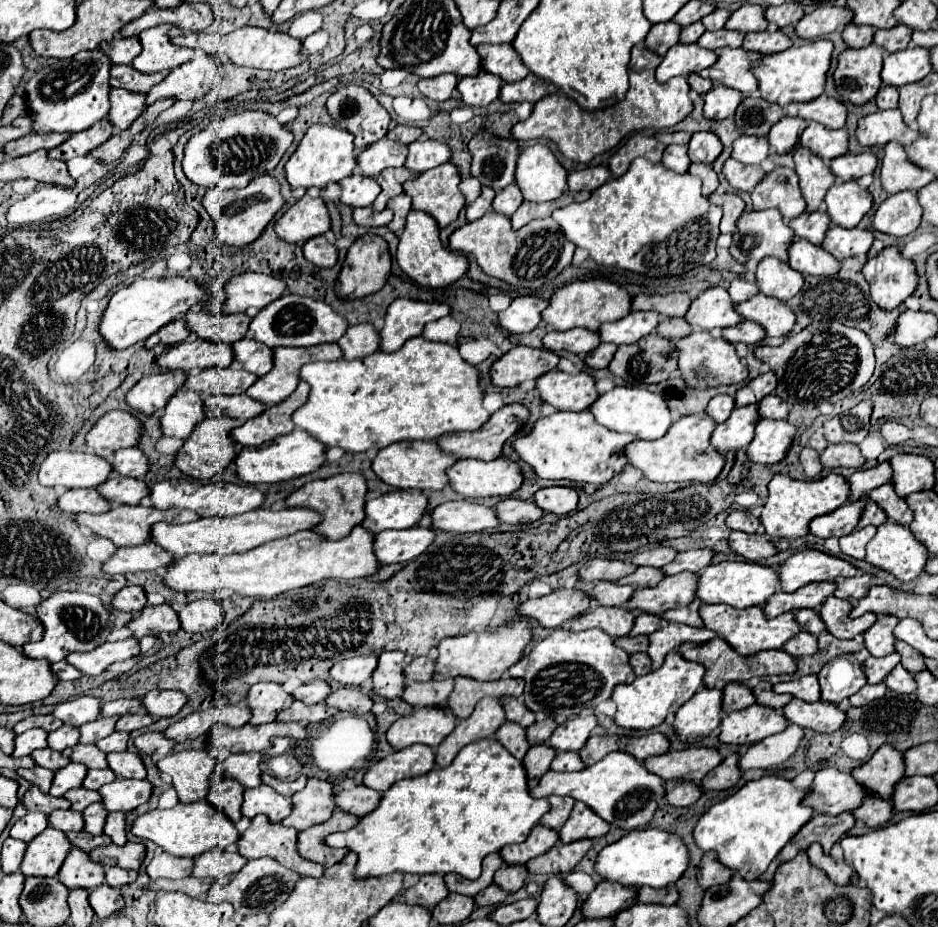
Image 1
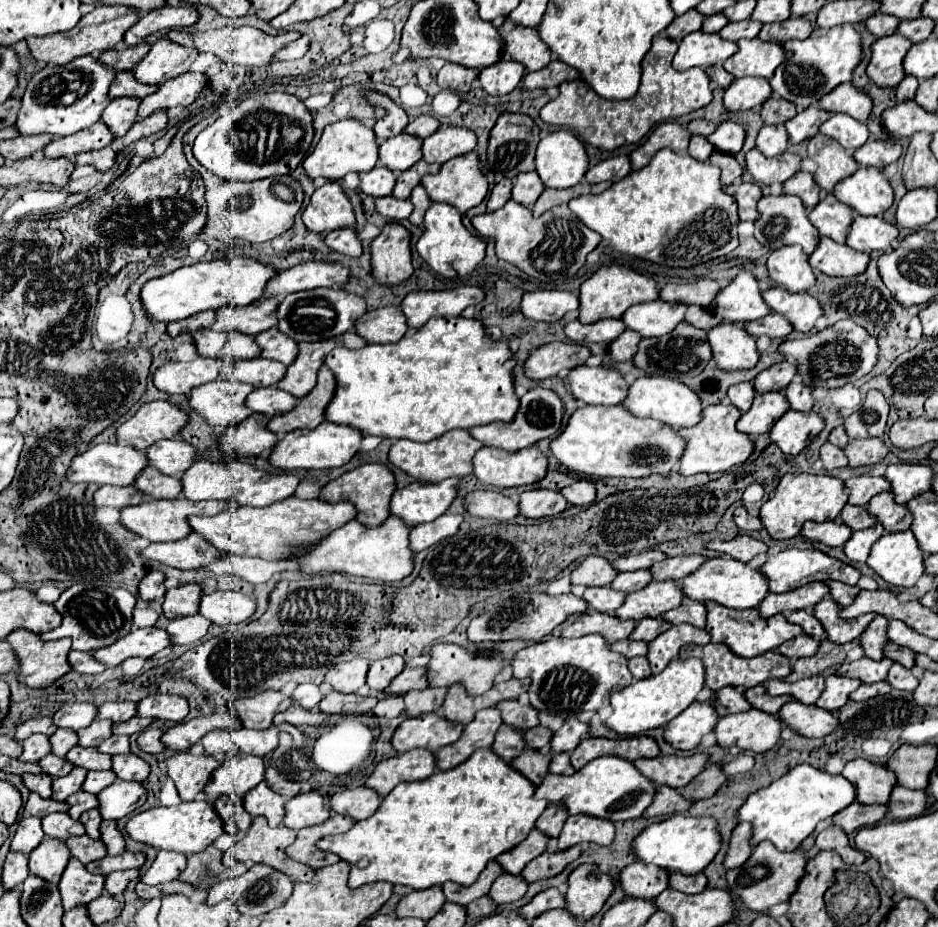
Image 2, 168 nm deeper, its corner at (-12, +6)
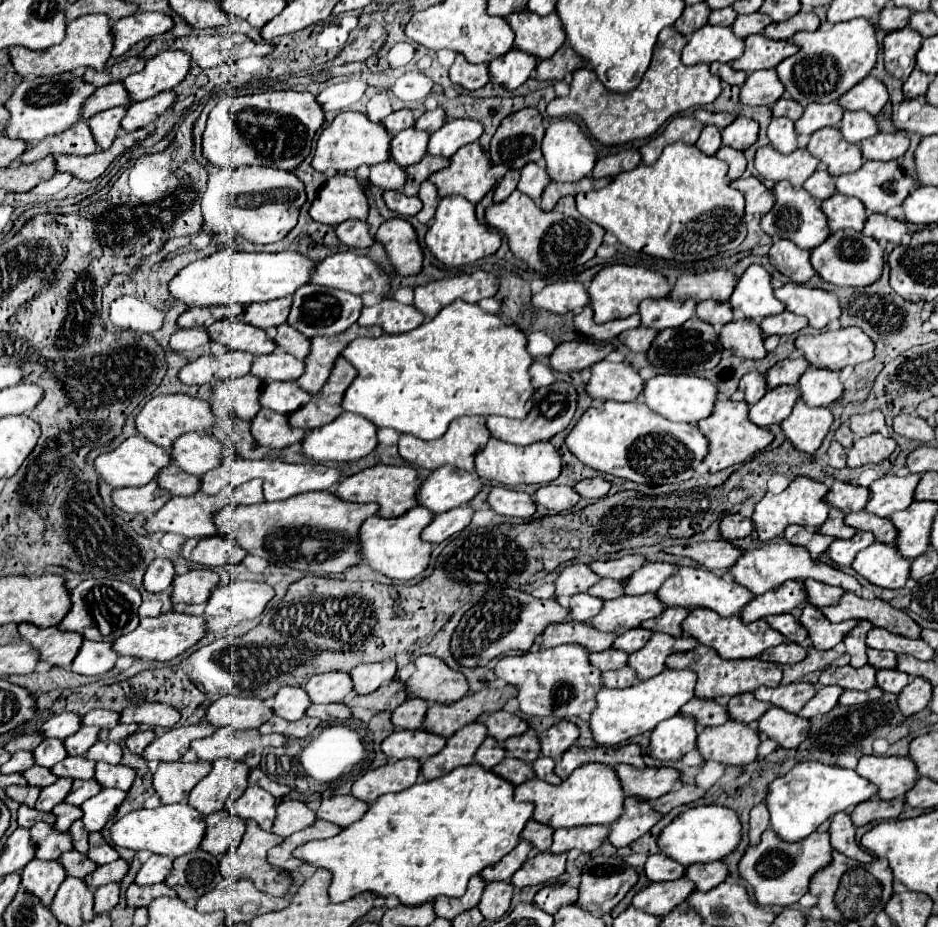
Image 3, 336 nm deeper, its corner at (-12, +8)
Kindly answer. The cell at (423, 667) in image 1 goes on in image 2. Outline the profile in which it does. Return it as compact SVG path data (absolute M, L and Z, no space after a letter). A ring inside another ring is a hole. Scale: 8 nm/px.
M405 667L403 673L397 675L385 691L405 695L411 689L425 689L425 687L429 687L427 667Z

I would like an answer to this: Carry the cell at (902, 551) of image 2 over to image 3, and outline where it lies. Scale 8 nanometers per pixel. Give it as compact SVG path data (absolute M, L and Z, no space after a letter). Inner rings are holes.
M873 543L853 559L851 567L877 587L901 589L909 579L911 563L903 559L895 547Z

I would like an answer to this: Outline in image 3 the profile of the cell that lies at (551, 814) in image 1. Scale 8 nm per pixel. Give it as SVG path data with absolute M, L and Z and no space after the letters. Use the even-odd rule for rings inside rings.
M533 819L525 825L525 831L521 831L521 839L529 841L531 847L537 849L539 853L549 851L549 845L553 841L551 837L553 837L553 829L547 827L547 825L541 825L541 823L533 821Z

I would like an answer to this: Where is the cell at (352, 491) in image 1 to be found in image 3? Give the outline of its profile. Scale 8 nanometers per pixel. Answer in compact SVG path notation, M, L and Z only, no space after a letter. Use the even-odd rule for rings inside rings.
M377 465L365 471L359 471L347 479L343 479L337 485L337 495L345 501L355 501L355 503L379 503L381 509L377 515L381 517L399 517L413 509L417 505L417 491L419 491L419 477L417 471L409 465Z

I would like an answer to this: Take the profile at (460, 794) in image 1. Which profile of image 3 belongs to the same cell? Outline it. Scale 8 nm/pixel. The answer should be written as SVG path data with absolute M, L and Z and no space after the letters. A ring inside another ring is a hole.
M477 763L457 767L439 779L415 783L401 793L381 795L367 809L361 821L351 823L331 839L309 841L297 847L293 857L331 873L331 885L327 893L333 903L347 901L365 891L377 897L397 897L399 903L407 907L431 903L439 895L461 897L473 875L481 873L487 865L501 861L519 843L521 831L533 815L535 805L515 803L513 789L515 787L509 781Z

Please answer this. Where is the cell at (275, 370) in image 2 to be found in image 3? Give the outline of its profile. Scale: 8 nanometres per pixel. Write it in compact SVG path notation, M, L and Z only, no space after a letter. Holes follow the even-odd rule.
M273 351L269 355L261 355L253 361L251 373L257 375L259 379L271 383L271 381L295 381L303 375L305 371L305 361L289 355L289 353L279 353Z

